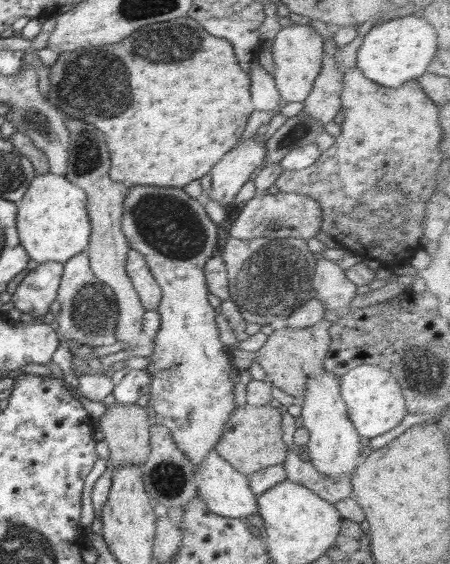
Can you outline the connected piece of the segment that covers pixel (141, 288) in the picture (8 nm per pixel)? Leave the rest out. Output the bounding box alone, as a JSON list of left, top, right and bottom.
[126,249,162,311]

